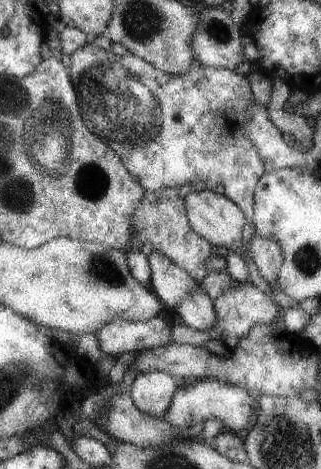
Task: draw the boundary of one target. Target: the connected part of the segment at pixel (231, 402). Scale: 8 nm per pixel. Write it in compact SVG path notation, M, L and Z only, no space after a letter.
M210 378L200 379L192 385L179 384L164 419L175 428L187 430L197 422L205 424L208 420L217 419L221 421L225 430L241 432L251 426L259 398L260 396L250 393L246 388L228 382Z

